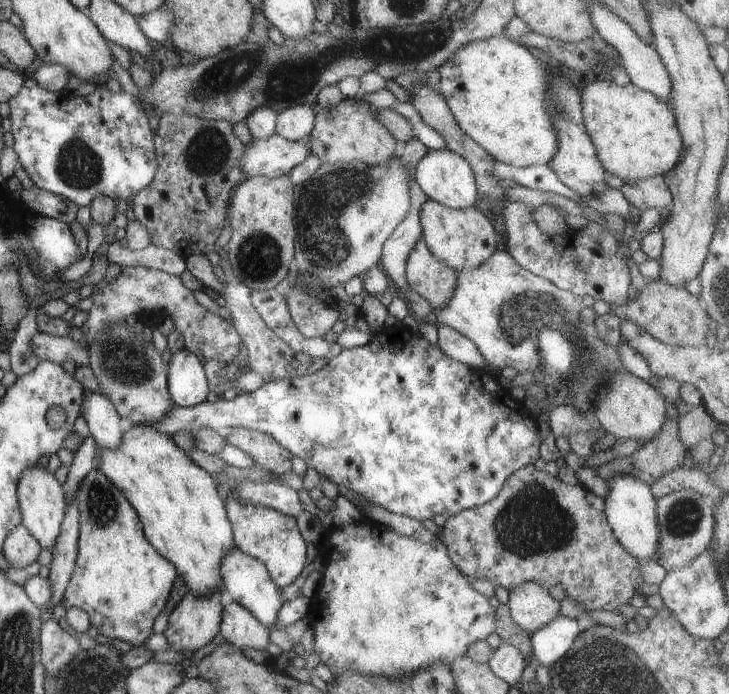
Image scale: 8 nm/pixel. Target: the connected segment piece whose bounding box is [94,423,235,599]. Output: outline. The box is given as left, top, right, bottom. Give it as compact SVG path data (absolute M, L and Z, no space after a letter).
M125 423L123 444L119 450L102 449L97 446L94 467L104 472L111 482L128 498L143 525L146 541L165 560L174 566L190 595L204 599L222 590L222 562L235 550L232 524L227 516L225 501L220 498L214 477L197 466L171 440L170 435L154 431L150 426L134 426Z

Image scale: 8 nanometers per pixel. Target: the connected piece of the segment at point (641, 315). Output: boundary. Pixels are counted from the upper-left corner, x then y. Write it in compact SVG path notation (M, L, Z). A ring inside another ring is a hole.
M660 278L646 280L646 288L620 308L612 310L620 319L633 321L655 340L668 345L701 347L707 334L707 311L700 298L693 296L684 287L670 285Z

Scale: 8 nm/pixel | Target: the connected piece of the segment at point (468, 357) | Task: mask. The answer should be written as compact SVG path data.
M438 324L438 345L443 354L462 365L484 370L485 363L476 344L450 326Z

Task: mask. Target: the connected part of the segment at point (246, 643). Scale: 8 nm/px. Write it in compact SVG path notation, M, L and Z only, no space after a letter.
M232 602L223 609L219 633L237 648L266 649L270 632L246 608Z

